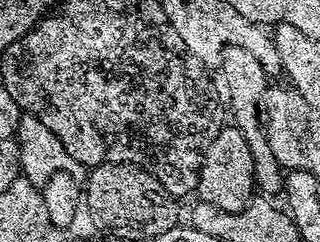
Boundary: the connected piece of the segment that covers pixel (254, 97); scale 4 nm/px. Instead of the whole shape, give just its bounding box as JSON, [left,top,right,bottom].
[221,46,285,195]

